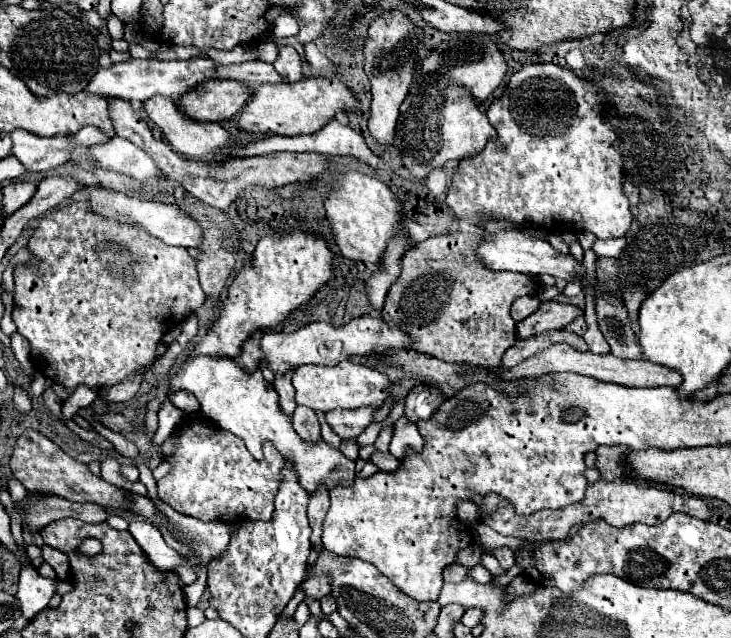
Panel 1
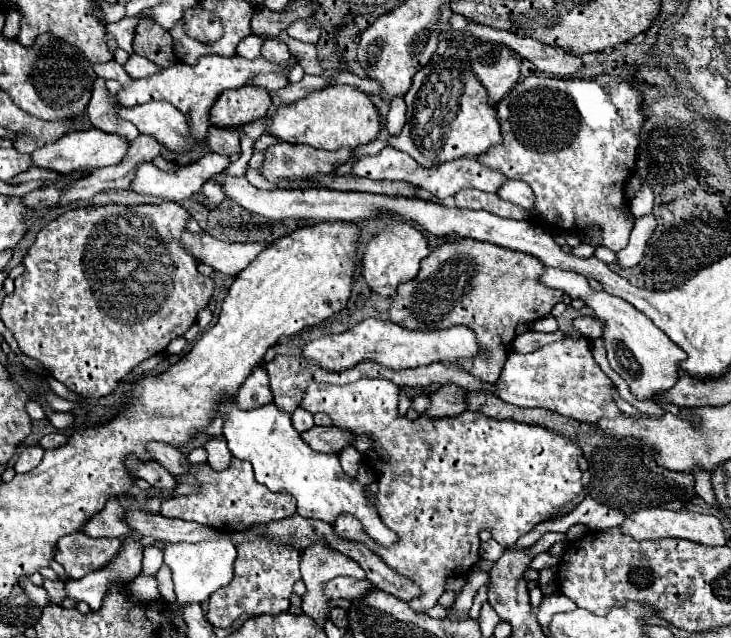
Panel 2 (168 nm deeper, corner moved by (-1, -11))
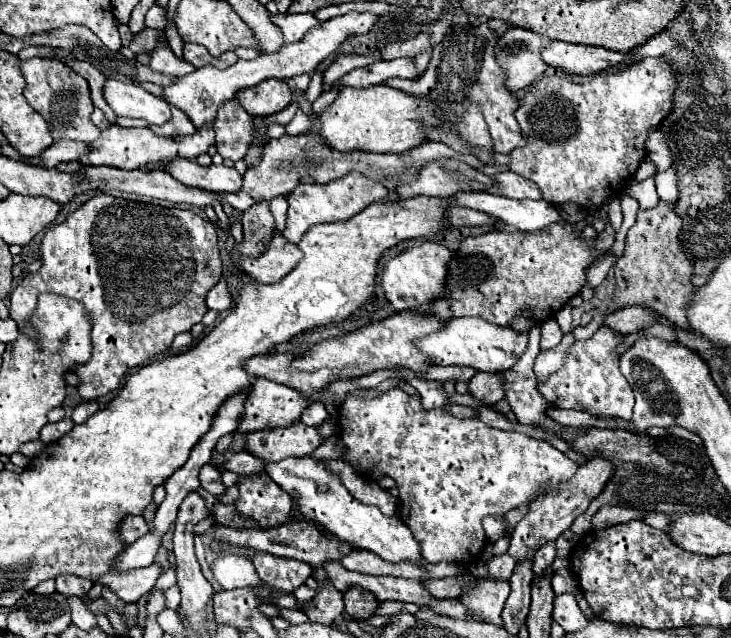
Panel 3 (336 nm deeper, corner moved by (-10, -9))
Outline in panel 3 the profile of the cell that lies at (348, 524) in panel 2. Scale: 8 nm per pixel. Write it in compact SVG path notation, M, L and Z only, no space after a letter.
M393 387L385 393L381 393L379 397L347 397L339 409L339 427L341 427L341 439L347 447L345 451L345 461L349 461L351 465L359 465L359 471L363 475L367 475L369 479L377 479L379 475L389 475L395 479L397 483L397 489L399 489L399 517L403 520L403 523L407 523L407 527L411 529L413 537L419 541L421 545L421 555L427 559L427 563L441 563L441 561L447 561L447 563L461 563L461 565L471 565L475 561L481 559L481 551L487 543L485 539L485 531L483 531L483 525L481 521L485 517L499 517L503 519L505 527L507 527L507 535L511 533L509 529L509 523L505 519L505 515L511 511L511 509L519 509L521 505L531 505L533 499L545 495L545 493L555 493L559 491L559 485L571 481L571 477L577 473L579 465L575 461L571 461L567 455L559 453L549 441L543 441L543 439L535 439L535 437L529 437L525 433L517 433L517 431L501 431L501 429L493 429L493 427L487 427L481 419L477 417L467 417L467 419L457 419L453 417L451 413L443 411L443 409L423 409L421 407L421 401L419 397L415 395L407 395L403 389L399 387Z

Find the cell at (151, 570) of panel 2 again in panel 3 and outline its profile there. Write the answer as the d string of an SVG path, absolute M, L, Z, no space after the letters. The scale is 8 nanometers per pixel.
M153 563L143 569L135 569L129 573L107 573L99 577L99 583L111 587L123 601L135 603L141 595L149 593L163 573L163 567L159 563Z

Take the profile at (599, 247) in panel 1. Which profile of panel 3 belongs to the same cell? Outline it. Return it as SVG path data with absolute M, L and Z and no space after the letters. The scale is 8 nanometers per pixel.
M669 167L665 173L657 173L655 183L657 183L657 195L661 197L663 203L677 201L677 177L673 167Z

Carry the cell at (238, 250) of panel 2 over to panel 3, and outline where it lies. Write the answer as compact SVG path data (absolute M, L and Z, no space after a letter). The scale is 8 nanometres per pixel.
M275 235L259 257L241 257L239 267L255 281L275 283L285 277L303 257L295 243L287 241L283 235Z

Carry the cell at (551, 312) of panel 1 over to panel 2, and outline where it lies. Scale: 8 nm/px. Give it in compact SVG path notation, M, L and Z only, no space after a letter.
M576 317L574 327L576 327L584 337L590 337L590 339L602 337L602 331L604 331L604 323L598 321L596 317Z

